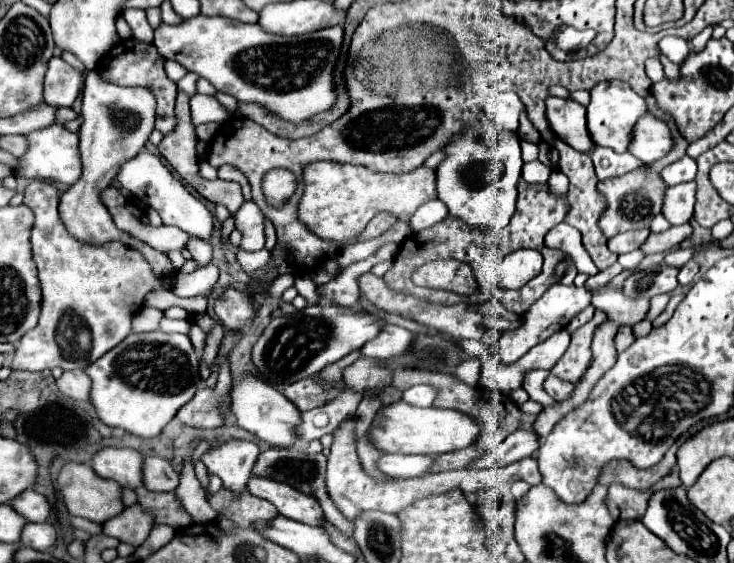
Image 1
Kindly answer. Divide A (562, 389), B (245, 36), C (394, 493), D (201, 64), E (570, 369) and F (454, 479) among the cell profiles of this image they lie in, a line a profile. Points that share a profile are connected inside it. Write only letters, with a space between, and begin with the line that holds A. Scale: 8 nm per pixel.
A
B D
C F
E

